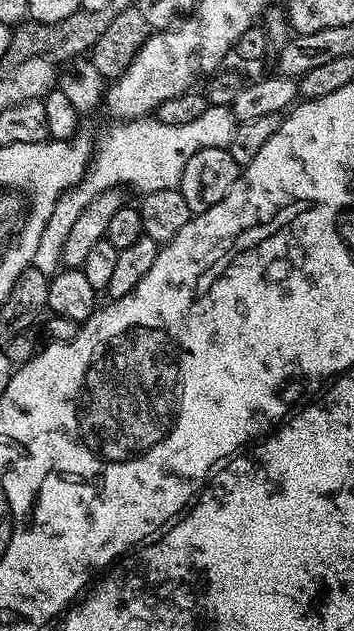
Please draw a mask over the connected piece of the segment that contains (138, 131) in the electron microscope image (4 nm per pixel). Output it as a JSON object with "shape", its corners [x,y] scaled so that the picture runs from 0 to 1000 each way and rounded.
{"shape":[[[590,166],[588,173],[571,176],[571,182],[559,182],[559,189],[545,189],[540,195],[483,198],[438,189],[362,189],[347,195],[319,197],[328,200],[299,206],[285,214],[282,223],[277,217],[268,225],[260,258],[249,265],[249,273],[237,276],[237,282],[218,293],[189,300],[164,315],[164,322],[153,322],[153,334],[141,334],[141,347],[130,347],[130,360],[119,366],[119,379],[107,379],[107,398],[96,398],[88,425],[138,436],[155,434],[172,425],[175,385],[186,379],[198,360],[209,360],[209,353],[220,349],[226,336],[243,328],[243,322],[254,322],[268,312],[299,303],[339,300],[353,296],[350,293],[387,300],[387,307],[395,309],[500,298],[514,284],[514,271],[525,271],[525,258],[537,258],[537,246],[573,236],[641,236],[669,197],[667,184],[638,166]]]}

